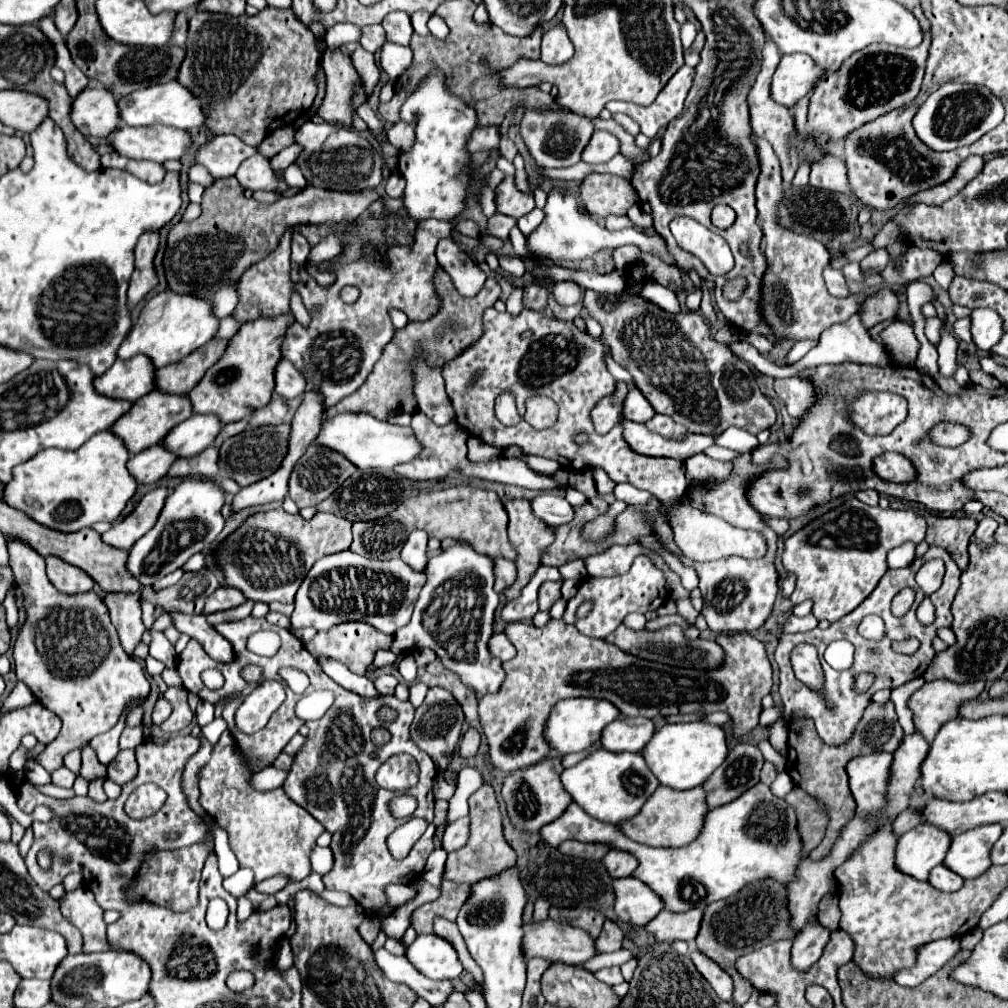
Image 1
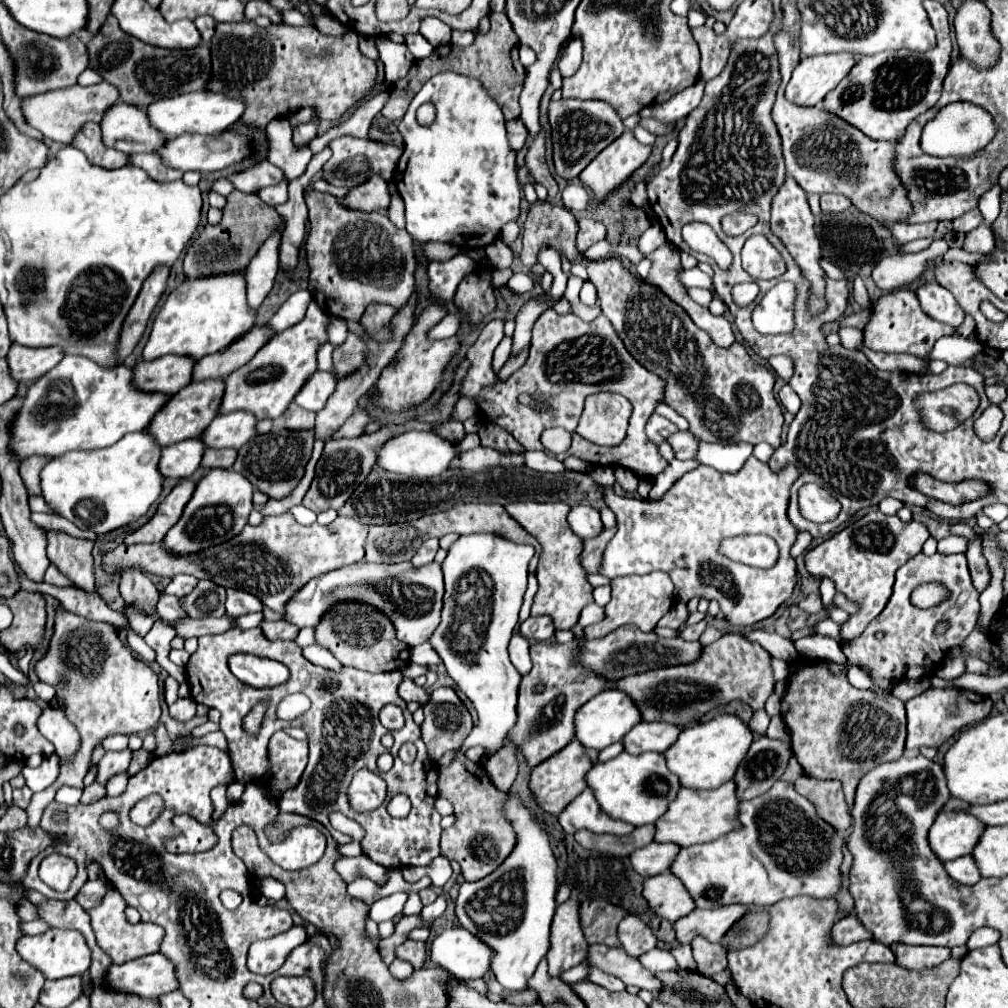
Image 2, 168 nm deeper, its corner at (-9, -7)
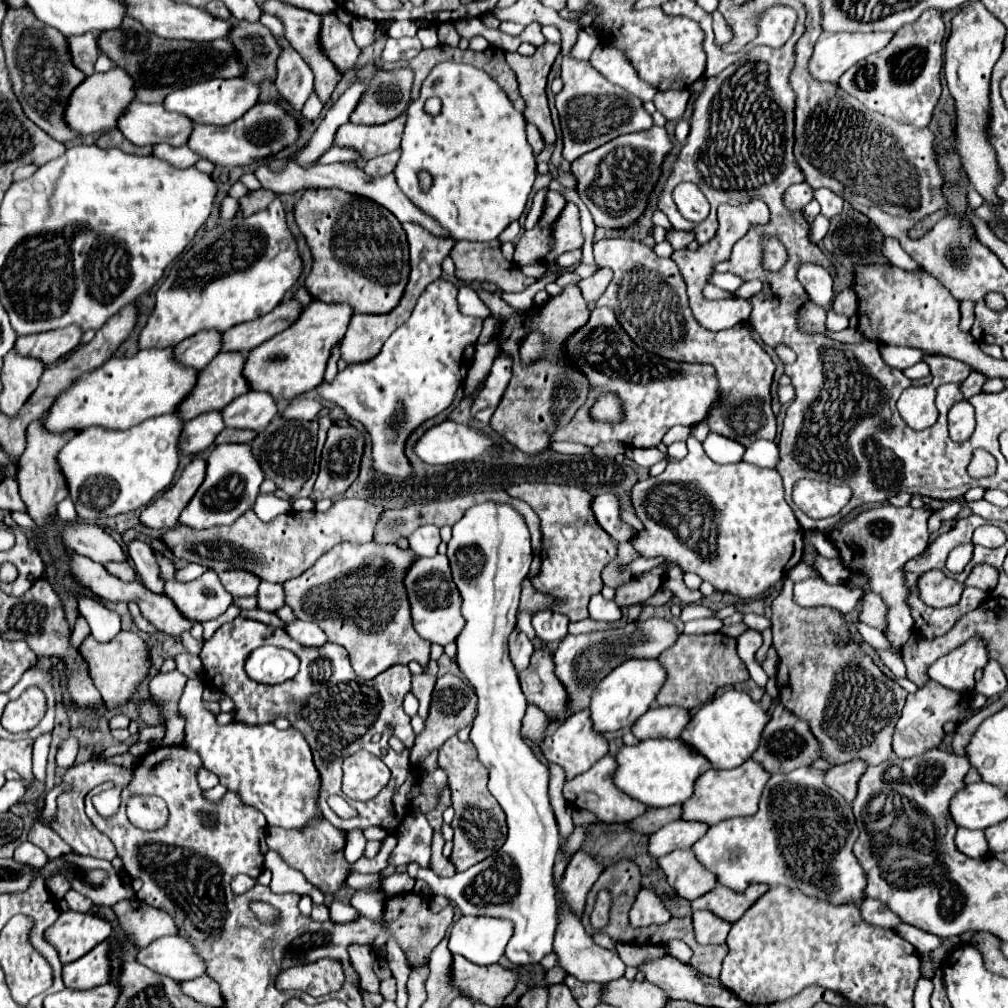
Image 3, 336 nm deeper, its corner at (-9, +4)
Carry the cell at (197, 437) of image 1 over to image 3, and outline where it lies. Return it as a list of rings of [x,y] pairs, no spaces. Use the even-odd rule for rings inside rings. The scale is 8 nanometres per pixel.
[[[251,390],[235,398],[227,408],[223,408],[223,420],[229,428],[249,428],[265,430],[273,416],[277,414],[277,402],[269,392]]]

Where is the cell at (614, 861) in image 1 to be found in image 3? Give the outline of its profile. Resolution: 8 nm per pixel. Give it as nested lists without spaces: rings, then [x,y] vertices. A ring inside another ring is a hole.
[[[675,820],[671,824],[665,824],[659,832],[651,834],[649,852],[655,858],[661,858],[663,854],[679,850],[679,848],[691,848],[699,838],[705,836],[707,830],[709,830],[709,824],[705,822]]]

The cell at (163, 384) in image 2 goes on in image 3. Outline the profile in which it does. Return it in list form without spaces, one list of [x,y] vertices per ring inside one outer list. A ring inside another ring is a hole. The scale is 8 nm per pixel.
[[[199,332],[199,336],[191,336],[191,340],[183,340],[183,344],[177,344],[175,356],[181,364],[203,370],[221,352],[221,346],[221,332]]]

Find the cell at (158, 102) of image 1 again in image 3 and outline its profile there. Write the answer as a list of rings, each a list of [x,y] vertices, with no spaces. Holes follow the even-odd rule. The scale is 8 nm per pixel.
[[[231,78],[231,80],[205,80],[181,90],[175,90],[167,96],[163,106],[171,112],[179,112],[191,118],[195,124],[215,124],[227,126],[233,120],[241,118],[249,108],[253,108],[259,100],[259,86],[249,82],[247,78]]]

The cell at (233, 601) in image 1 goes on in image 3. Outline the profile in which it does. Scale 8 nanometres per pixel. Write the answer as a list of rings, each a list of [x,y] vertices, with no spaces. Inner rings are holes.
[[[227,570],[219,574],[219,580],[223,584],[223,588],[233,594],[233,596],[253,596],[255,588],[259,586],[259,578],[251,572],[243,572],[243,570]]]

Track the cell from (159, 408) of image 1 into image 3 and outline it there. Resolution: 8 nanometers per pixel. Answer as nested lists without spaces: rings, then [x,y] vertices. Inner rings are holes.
[[[219,352],[211,360],[211,364],[199,372],[197,388],[187,396],[187,400],[183,400],[181,408],[177,410],[179,416],[187,422],[203,412],[223,410],[231,400],[235,400],[241,394],[247,394],[251,388],[249,388],[247,378],[243,376],[243,364],[245,364],[245,356],[241,352]]]

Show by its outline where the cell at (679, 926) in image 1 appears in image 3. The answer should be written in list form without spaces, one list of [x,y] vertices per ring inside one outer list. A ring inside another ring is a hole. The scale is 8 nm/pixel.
[[[717,884],[717,888],[713,888],[711,892],[699,896],[695,902],[691,902],[693,910],[699,908],[707,908],[711,912],[717,912],[717,916],[723,916],[727,922],[735,922],[739,920],[747,908],[751,908],[765,892],[769,890],[767,884],[749,884],[747,890],[743,892],[735,892],[727,886]]]

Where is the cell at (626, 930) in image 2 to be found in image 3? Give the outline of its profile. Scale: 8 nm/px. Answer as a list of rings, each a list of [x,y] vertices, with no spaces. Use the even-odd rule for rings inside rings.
[[[643,888],[629,912],[631,926],[651,926],[651,924],[665,924],[671,920],[671,912],[665,908],[661,896],[655,894],[651,888]]]

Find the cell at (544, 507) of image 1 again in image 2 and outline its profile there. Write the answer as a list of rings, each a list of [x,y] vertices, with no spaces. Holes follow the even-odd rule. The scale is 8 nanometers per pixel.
[[[575,505],[571,507],[569,515],[567,515],[567,523],[571,525],[573,533],[587,539],[587,537],[595,537],[603,531],[603,523],[599,519],[599,511],[593,507],[585,507],[585,505]]]

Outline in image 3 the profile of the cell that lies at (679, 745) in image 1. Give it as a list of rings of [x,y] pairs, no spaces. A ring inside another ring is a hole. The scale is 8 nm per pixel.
[[[727,690],[721,696],[713,698],[713,702],[705,704],[697,714],[693,714],[681,738],[699,754],[707,756],[713,768],[737,768],[745,760],[749,760],[755,748],[759,746],[767,722],[769,722],[769,714],[761,706],[761,702],[751,700],[751,696],[745,692]]]

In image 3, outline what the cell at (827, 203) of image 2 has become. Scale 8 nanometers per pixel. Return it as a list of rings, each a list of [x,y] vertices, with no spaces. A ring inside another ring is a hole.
[[[825,188],[823,190],[815,190],[815,198],[819,200],[821,214],[827,220],[831,220],[833,216],[837,216],[841,212],[841,208],[843,208],[843,200],[837,194],[833,194],[831,190],[825,190]]]

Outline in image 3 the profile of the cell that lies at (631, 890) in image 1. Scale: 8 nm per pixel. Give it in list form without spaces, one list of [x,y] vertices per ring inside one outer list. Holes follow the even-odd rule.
[[[691,848],[661,856],[659,866],[663,866],[663,872],[675,892],[687,900],[695,900],[717,886],[715,874],[703,868]]]

